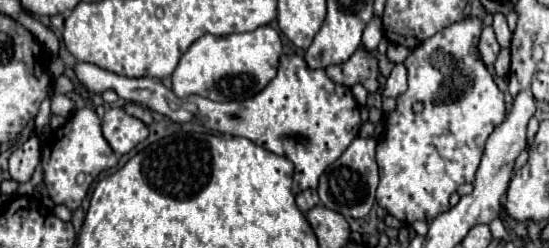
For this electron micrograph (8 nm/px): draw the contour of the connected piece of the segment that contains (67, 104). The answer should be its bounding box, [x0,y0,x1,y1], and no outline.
[51,94,75,116]

